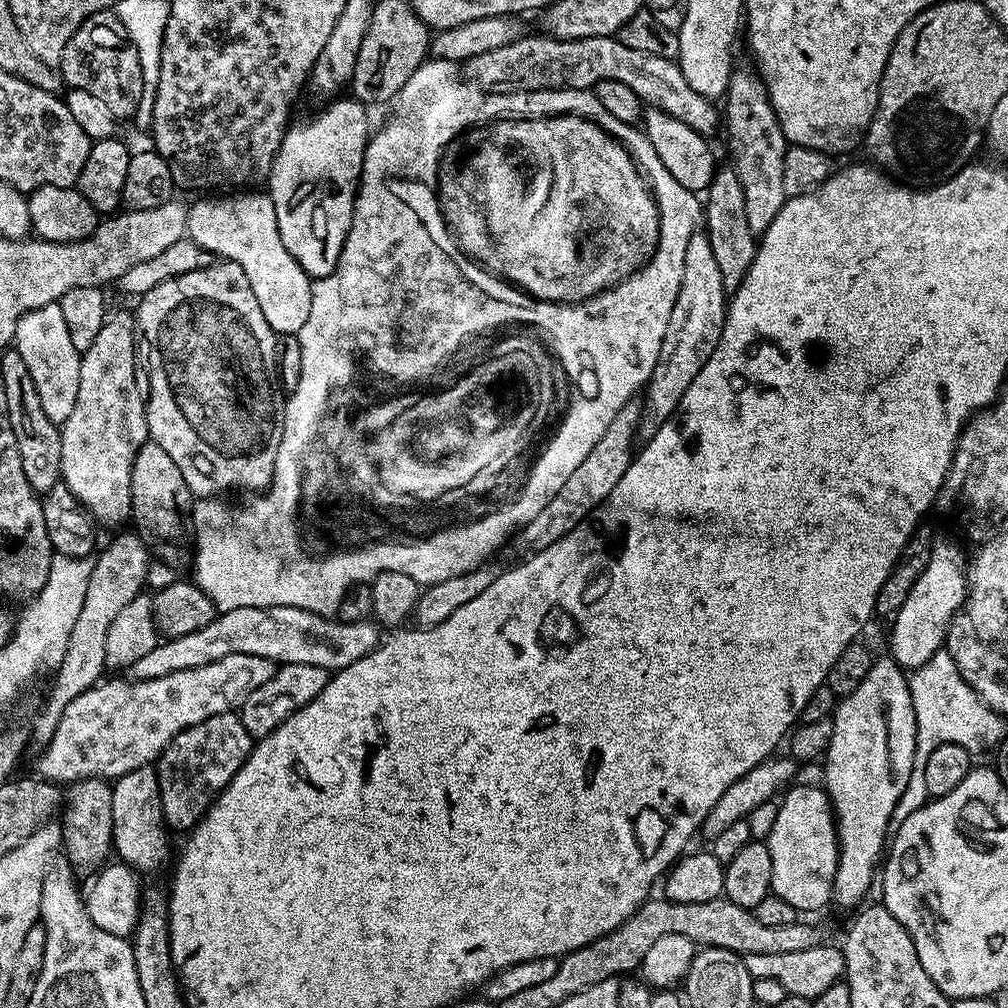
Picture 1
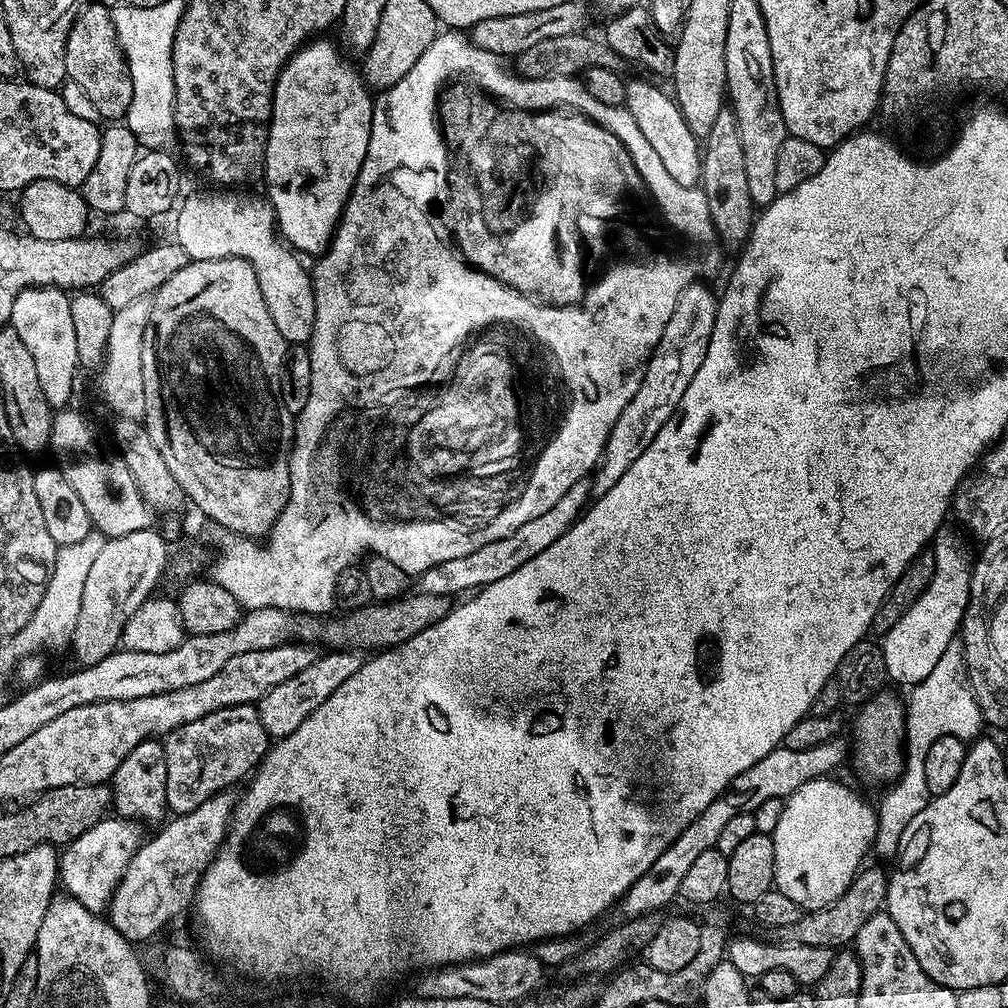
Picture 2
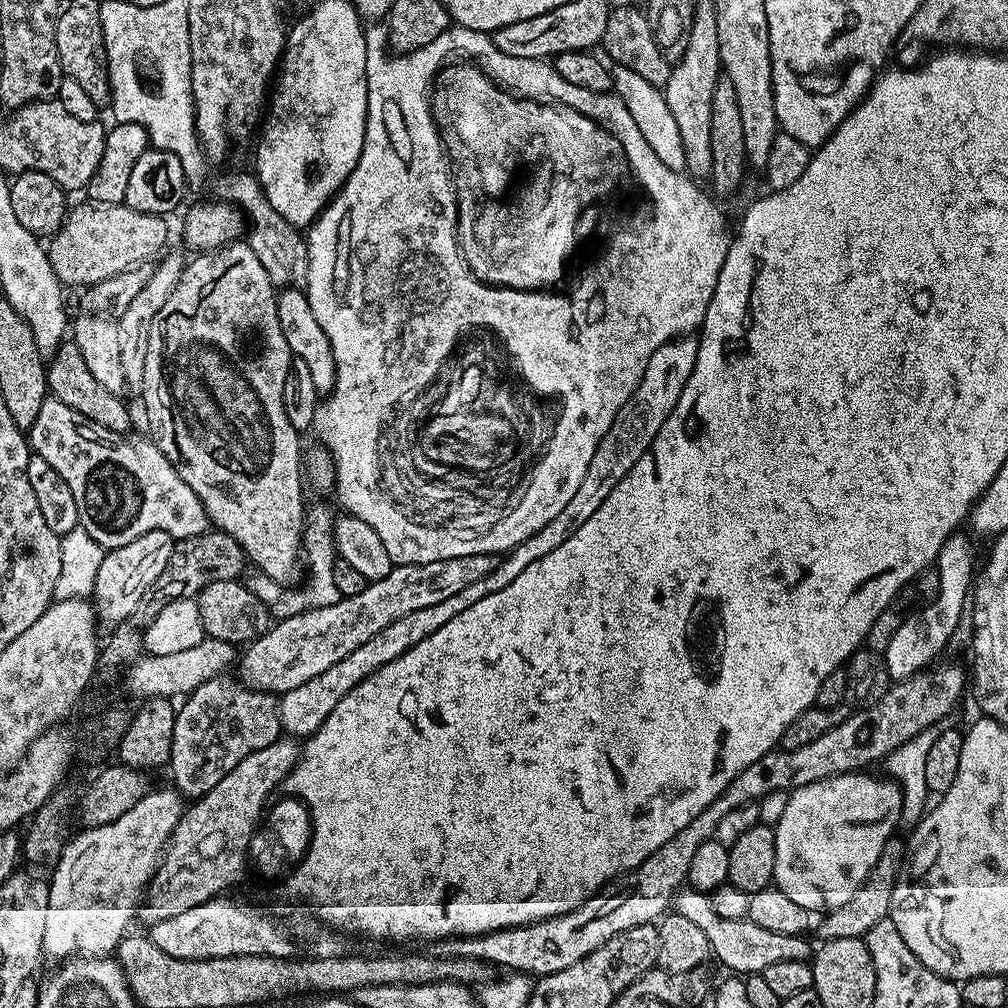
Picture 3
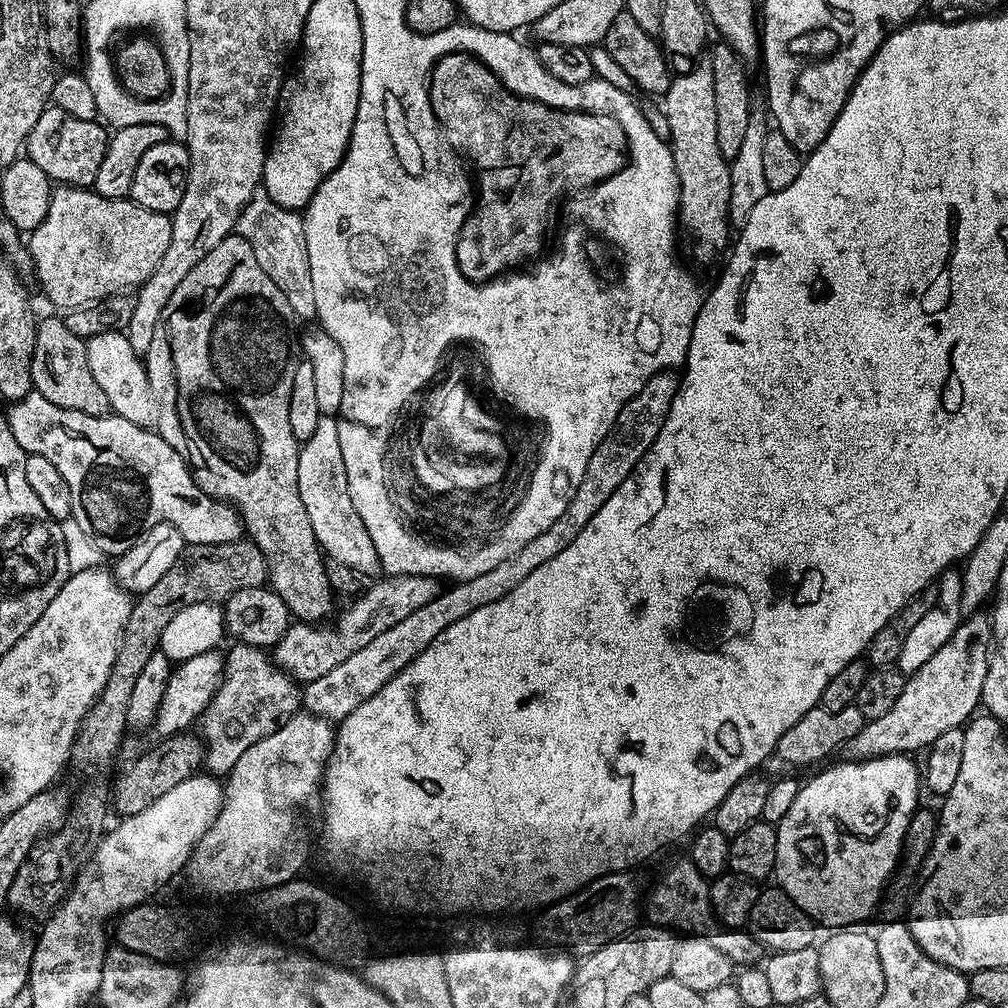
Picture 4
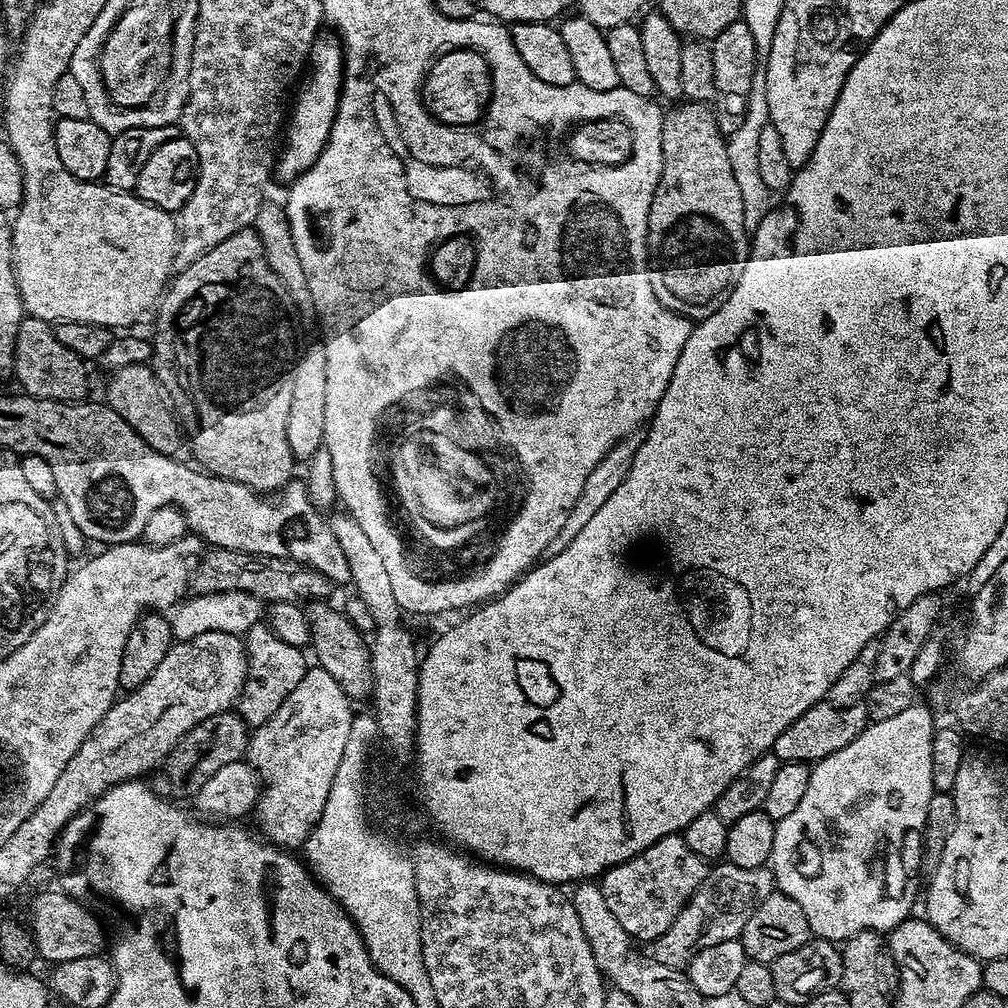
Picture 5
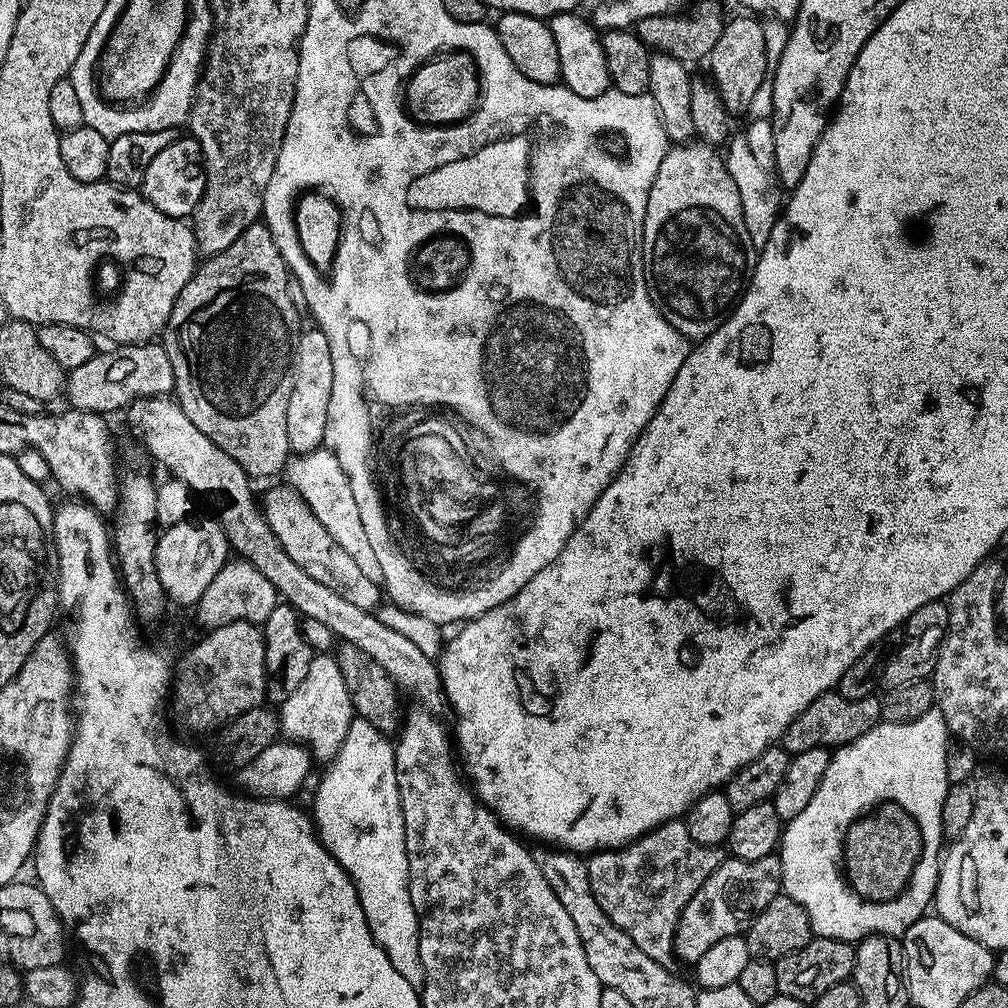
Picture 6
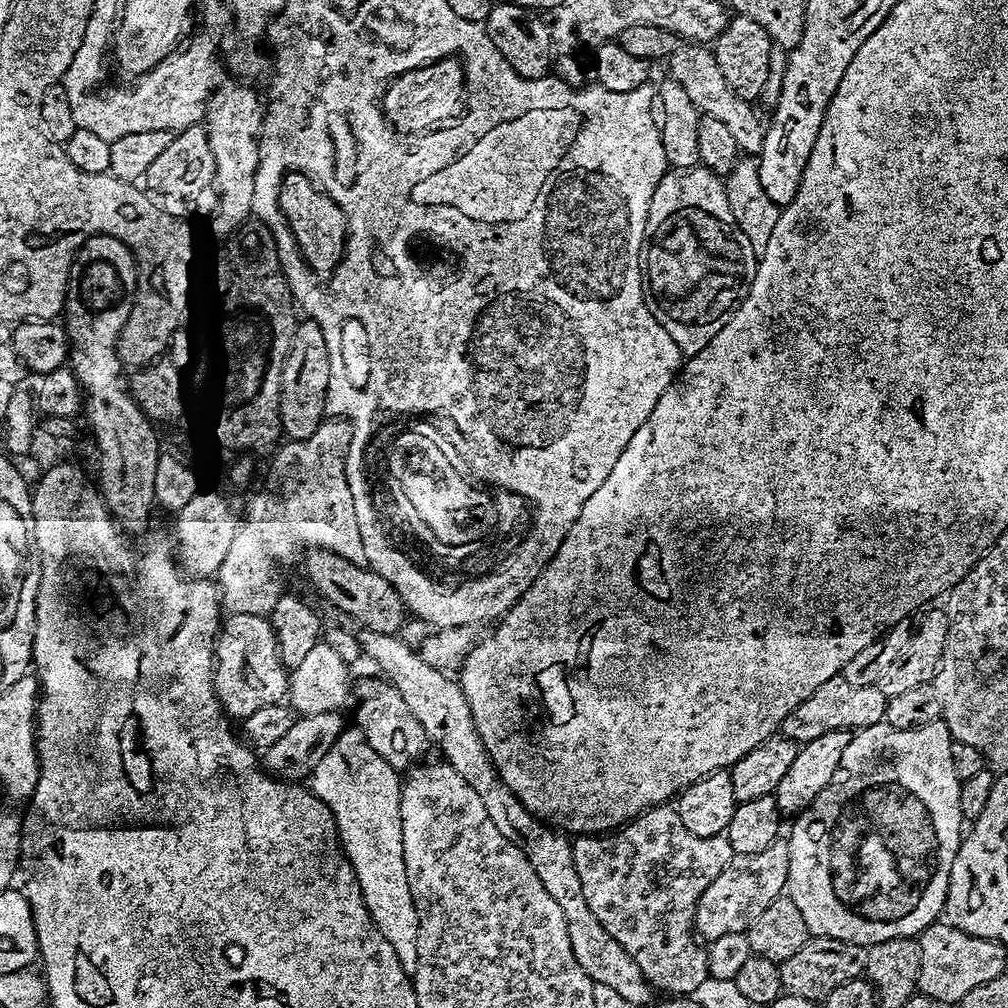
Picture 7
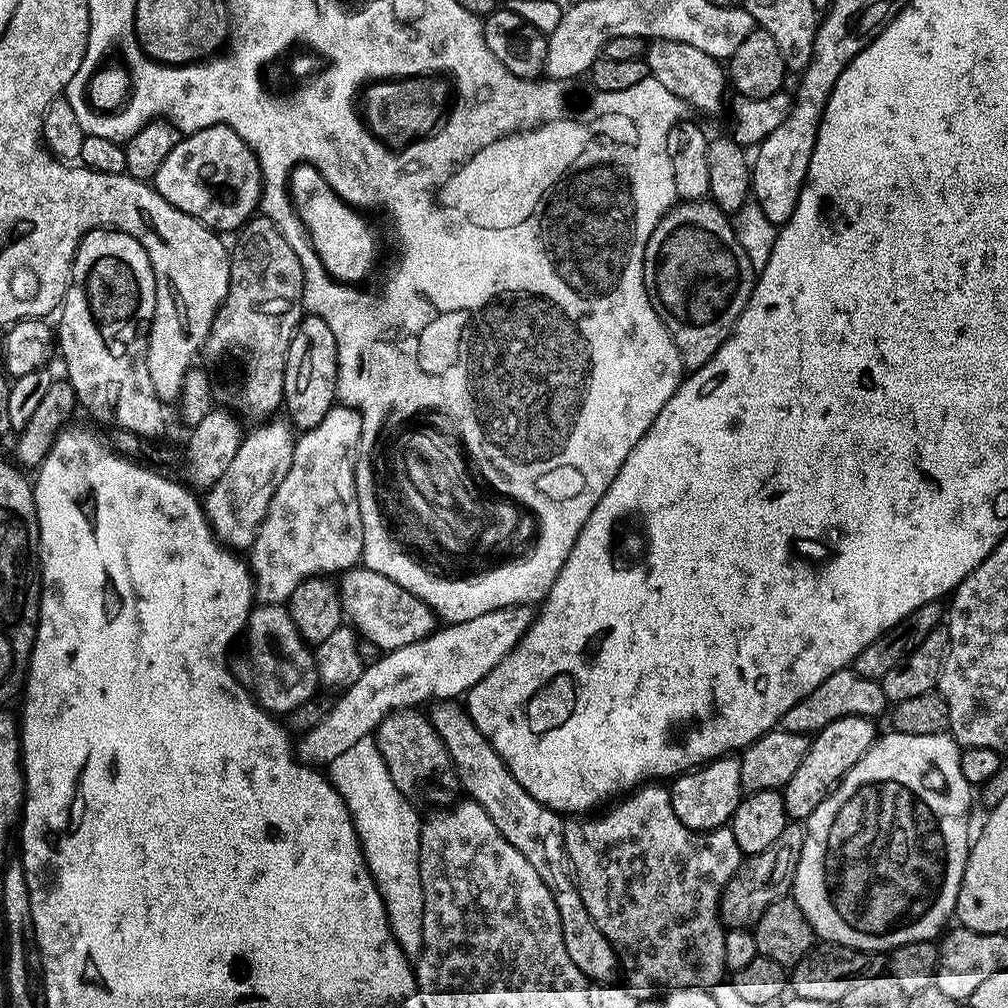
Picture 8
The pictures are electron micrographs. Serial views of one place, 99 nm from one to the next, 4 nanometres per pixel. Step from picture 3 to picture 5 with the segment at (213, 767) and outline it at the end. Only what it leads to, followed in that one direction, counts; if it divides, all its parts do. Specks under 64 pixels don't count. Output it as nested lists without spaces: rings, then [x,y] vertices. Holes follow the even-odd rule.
[[[267,623],[255,624],[249,632],[243,633],[244,649],[248,652],[248,677],[244,683],[244,694],[238,701],[239,715],[250,726],[264,724],[282,706],[286,698],[302,682],[306,671],[304,652],[290,646],[290,642],[282,642],[278,634],[269,628]]]

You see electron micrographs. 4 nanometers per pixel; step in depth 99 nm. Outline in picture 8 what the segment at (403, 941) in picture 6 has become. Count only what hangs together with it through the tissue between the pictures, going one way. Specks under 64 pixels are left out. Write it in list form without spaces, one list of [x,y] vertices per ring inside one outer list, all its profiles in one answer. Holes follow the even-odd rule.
[[[375,739],[354,742],[350,750],[338,754],[327,765],[326,772],[352,815],[368,871],[384,899],[393,936],[419,938],[424,925],[424,889],[420,886],[418,865],[422,824],[416,821],[417,809],[394,786]]]

